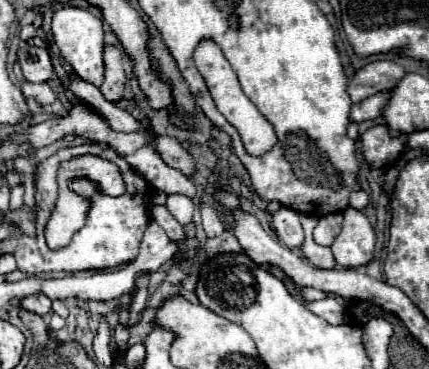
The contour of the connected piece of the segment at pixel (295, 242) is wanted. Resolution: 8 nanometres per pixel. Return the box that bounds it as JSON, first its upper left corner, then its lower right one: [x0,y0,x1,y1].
[273,207,303,247]

